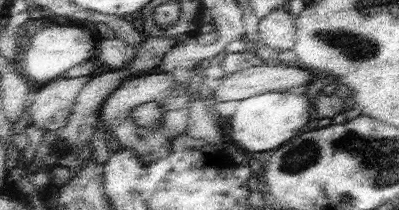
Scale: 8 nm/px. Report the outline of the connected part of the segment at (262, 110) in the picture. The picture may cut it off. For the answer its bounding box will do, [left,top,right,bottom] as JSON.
[223,91,311,152]

